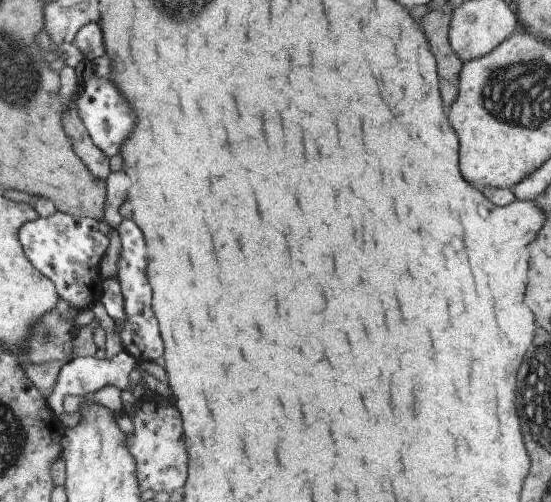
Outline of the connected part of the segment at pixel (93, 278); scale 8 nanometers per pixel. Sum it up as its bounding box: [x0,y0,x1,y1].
[20,211,110,310]

